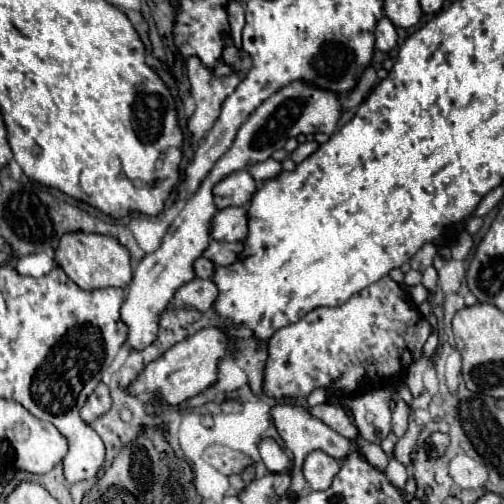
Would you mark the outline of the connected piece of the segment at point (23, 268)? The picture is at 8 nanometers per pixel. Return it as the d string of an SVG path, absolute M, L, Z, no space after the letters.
M44 253L26 255L26 257L20 257L20 259L14 263L14 269L16 269L20 275L30 275L30 277L42 277L42 275L46 275L52 267L54 267L52 257L48 257L48 255L44 255Z

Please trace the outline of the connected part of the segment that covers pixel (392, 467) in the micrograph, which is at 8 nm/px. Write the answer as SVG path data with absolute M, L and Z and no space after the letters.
M390 459L388 469L386 469L386 477L388 477L388 481L390 481L396 489L404 491L404 485L406 485L406 481L408 481L408 469L406 469L402 463L398 463L396 459Z

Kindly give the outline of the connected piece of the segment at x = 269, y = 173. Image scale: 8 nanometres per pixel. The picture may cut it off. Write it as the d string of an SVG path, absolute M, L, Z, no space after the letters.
M266 159L266 161L254 163L254 165L248 169L248 173L256 179L256 183L268 181L268 179L276 177L280 171L282 171L282 165L280 165L278 161L274 161L274 159Z

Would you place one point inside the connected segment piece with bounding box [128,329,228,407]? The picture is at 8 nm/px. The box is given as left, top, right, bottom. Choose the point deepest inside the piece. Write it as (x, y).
(189, 367)

